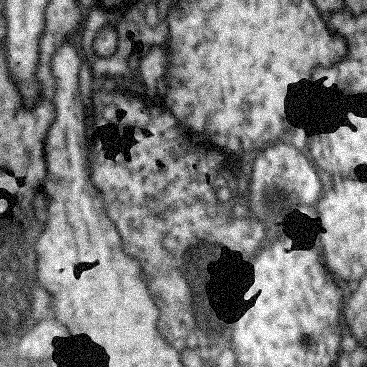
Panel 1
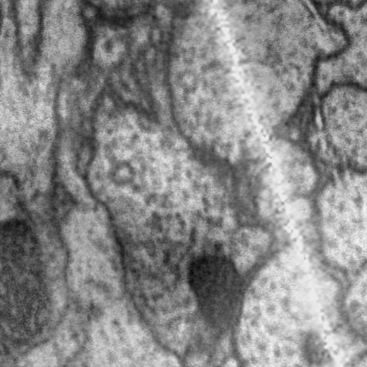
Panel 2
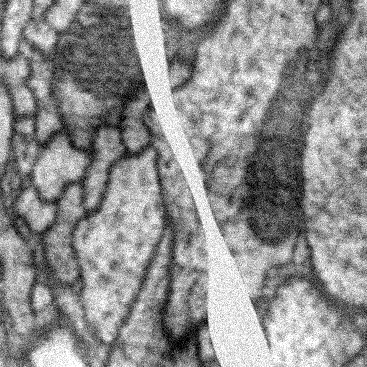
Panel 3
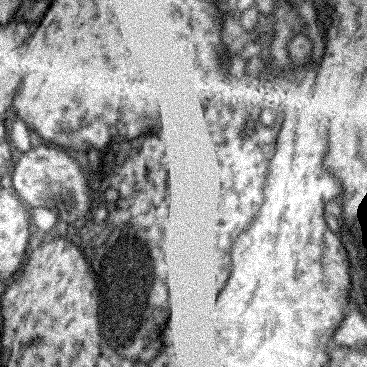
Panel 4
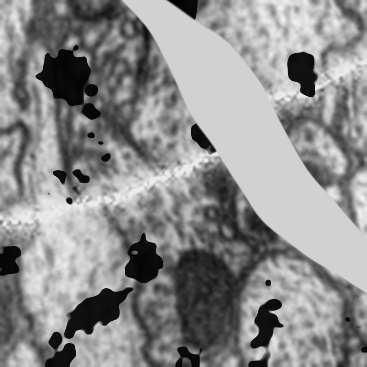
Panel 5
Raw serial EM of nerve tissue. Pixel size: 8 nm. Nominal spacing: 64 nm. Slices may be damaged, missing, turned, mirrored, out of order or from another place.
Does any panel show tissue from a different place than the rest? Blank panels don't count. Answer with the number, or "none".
3

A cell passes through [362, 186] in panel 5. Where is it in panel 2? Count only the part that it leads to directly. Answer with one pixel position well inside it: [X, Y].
[355, 212]

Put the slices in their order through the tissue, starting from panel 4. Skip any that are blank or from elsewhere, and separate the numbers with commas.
4, 5, 1, 2

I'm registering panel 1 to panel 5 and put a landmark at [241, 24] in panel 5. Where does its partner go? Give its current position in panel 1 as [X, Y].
[227, 44]

